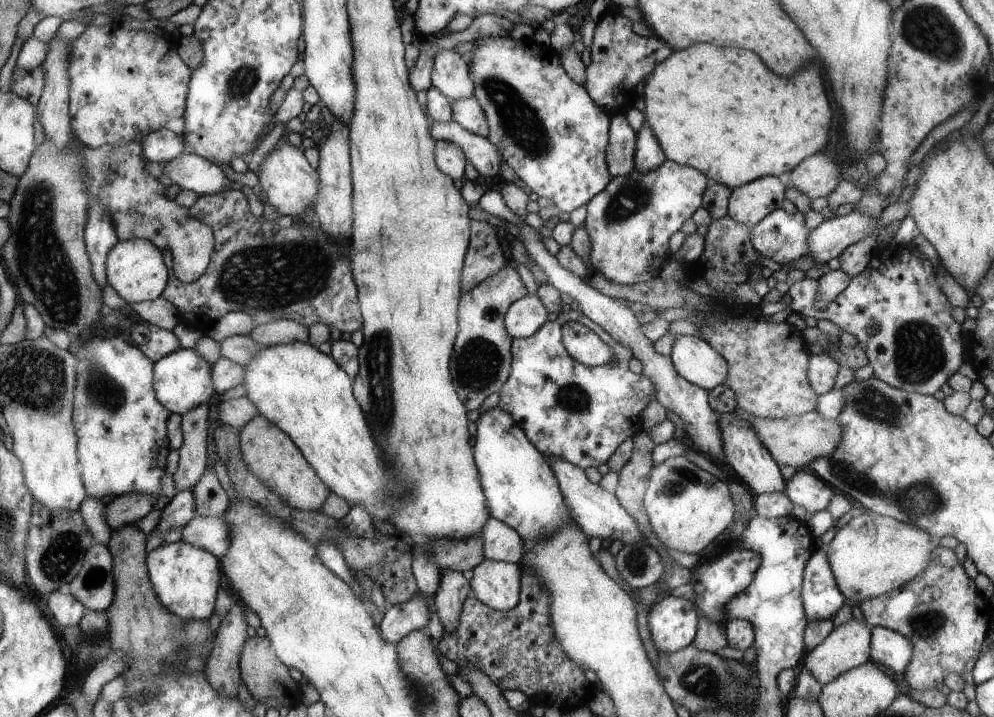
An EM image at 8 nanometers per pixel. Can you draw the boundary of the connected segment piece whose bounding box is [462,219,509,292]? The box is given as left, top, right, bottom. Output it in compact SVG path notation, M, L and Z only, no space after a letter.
M472 219L472 238L464 261L462 292L472 290L480 281L498 274L509 265L502 250L503 244L498 241L496 226Z

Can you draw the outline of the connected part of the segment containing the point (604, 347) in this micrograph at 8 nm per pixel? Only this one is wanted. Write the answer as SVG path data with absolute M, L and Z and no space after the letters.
M568 322L563 328L563 342L576 362L586 366L596 367L610 362L614 364L616 360L610 345L583 324Z

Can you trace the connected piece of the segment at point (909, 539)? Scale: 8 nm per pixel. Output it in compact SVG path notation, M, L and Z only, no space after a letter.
M865 512L852 518L846 526L840 526L825 552L844 598L848 598L851 604L859 605L863 600L898 590L912 578L922 574L928 562L932 562L932 550L939 545L939 542L940 539L932 538L932 534L928 534L928 530L924 528L900 522L892 517Z

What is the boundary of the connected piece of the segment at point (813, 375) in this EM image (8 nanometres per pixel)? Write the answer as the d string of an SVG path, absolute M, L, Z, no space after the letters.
M824 353L812 354L808 358L808 382L811 382L812 390L819 396L830 392L836 383L838 370L838 362L830 356Z

